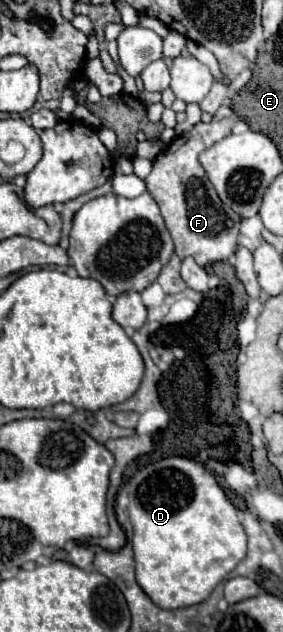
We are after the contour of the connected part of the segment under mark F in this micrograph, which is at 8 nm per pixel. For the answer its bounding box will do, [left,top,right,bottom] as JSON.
[144,118,242,266]

